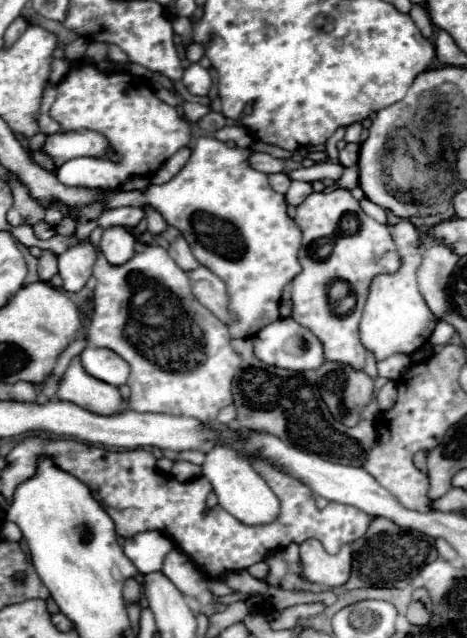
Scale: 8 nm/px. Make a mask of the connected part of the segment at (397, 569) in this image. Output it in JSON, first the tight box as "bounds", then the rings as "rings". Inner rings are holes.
{"bounds":[345,517,431,589],"rings":[[[377,517],[373,519],[367,533],[353,543],[353,575],[357,577],[355,581],[361,581],[361,583],[347,583],[345,589],[357,589],[357,587],[403,589],[421,571],[429,553],[431,553],[431,543],[427,537],[421,537],[415,531],[403,529],[395,525],[391,519]]]}

